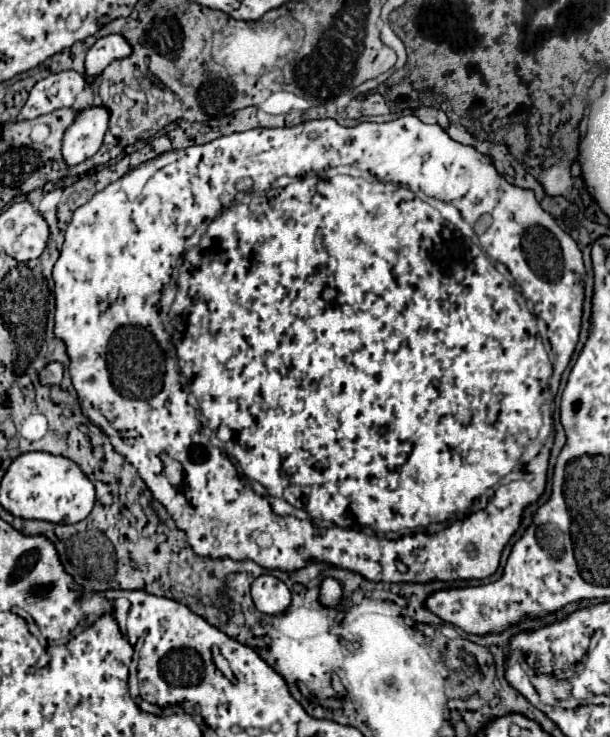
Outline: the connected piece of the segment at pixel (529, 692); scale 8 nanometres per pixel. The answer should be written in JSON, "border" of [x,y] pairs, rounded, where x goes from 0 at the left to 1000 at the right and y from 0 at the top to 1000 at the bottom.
{"border":[[[830,904],[826,915],[830,915],[830,923],[839,934],[846,934],[869,955],[875,955],[879,961],[889,961],[889,955],[882,950],[882,936],[869,928],[869,920],[856,909],[856,904]]]}

